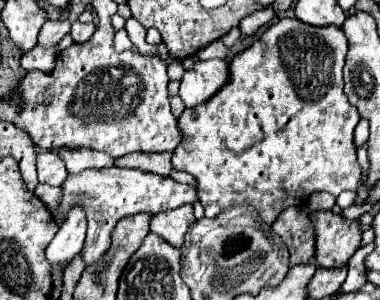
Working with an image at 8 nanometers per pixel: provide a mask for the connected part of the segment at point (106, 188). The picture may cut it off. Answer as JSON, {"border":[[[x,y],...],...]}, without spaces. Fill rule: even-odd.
{"border":[[[119,166],[101,168],[101,170],[89,168],[79,174],[69,174],[65,178],[65,182],[61,184],[61,200],[53,214],[53,220],[61,226],[67,214],[71,212],[71,208],[81,206],[85,210],[89,226],[87,226],[87,238],[85,238],[81,258],[85,266],[93,266],[93,264],[101,264],[103,258],[107,256],[113,228],[121,218],[139,214],[139,212],[157,214],[163,210],[179,208],[183,204],[195,204],[197,200],[199,200],[197,190],[193,186],[179,184],[173,178],[163,178],[151,172],[143,172],[135,168],[119,168]]]}

